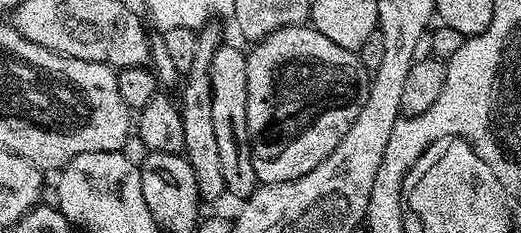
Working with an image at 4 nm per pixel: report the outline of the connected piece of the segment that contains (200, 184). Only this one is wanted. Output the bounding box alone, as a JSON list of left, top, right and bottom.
[178,22,227,201]

